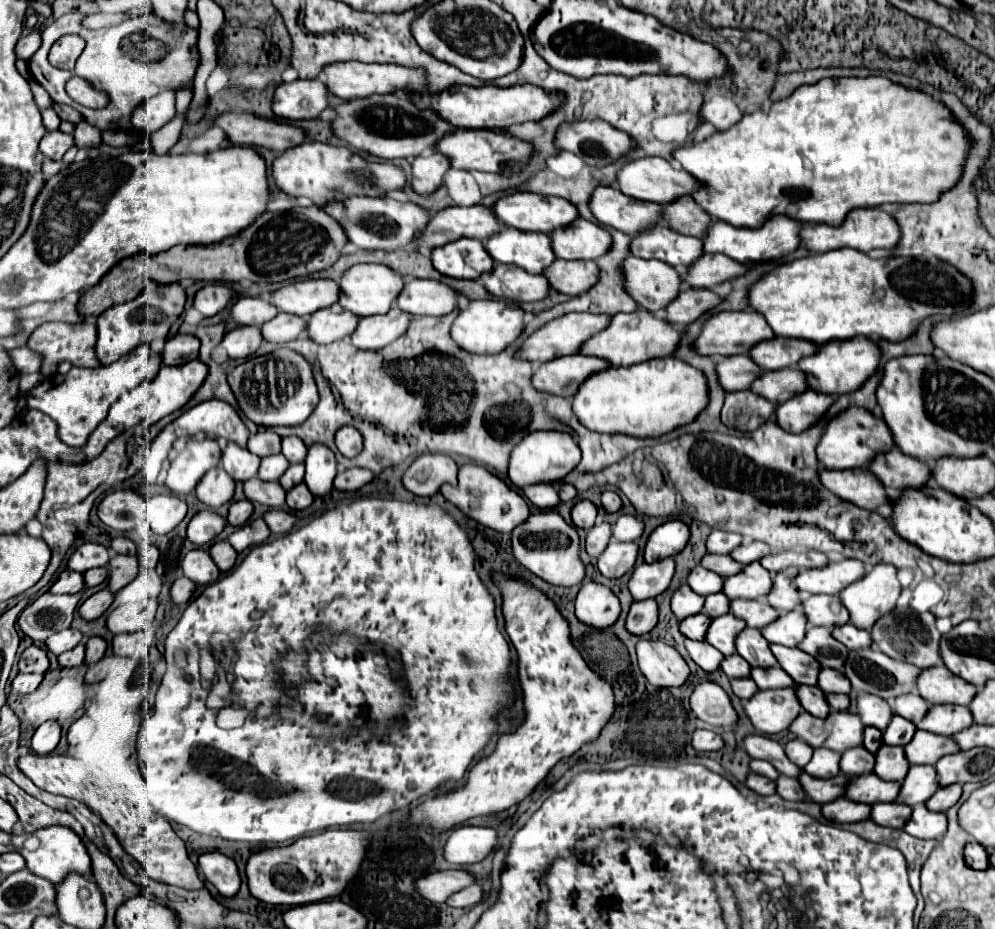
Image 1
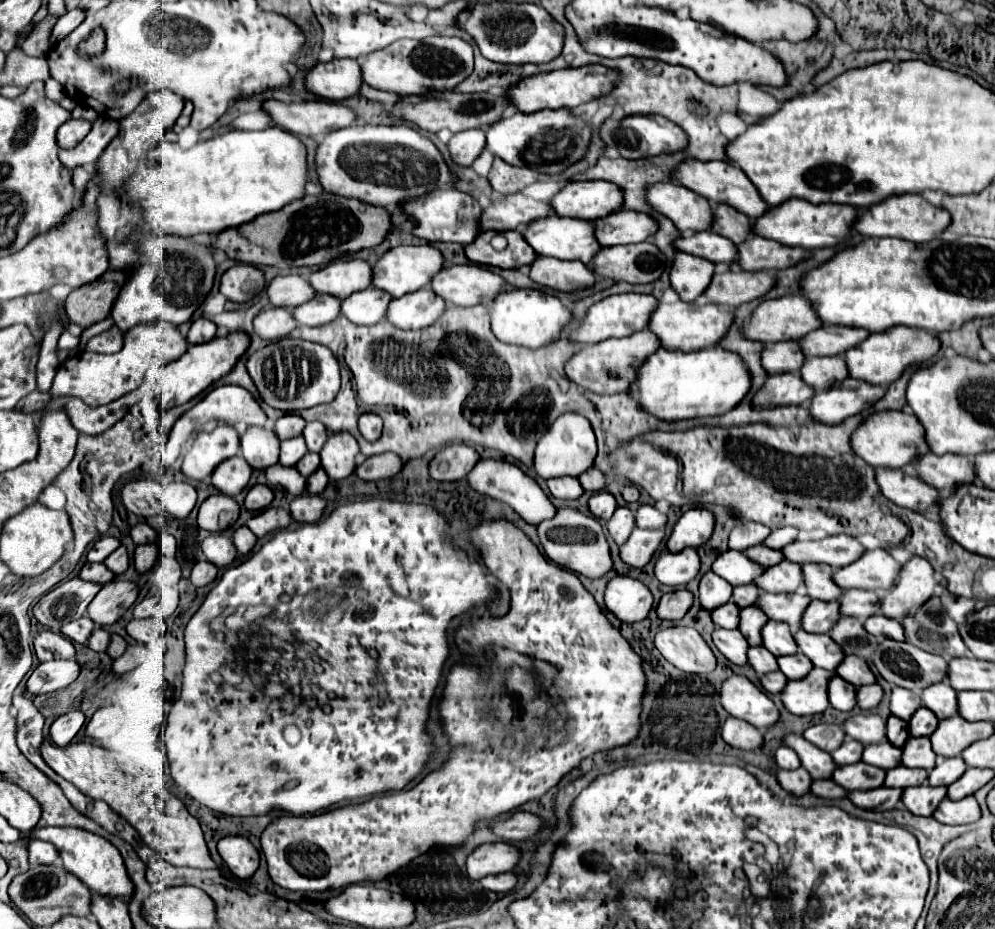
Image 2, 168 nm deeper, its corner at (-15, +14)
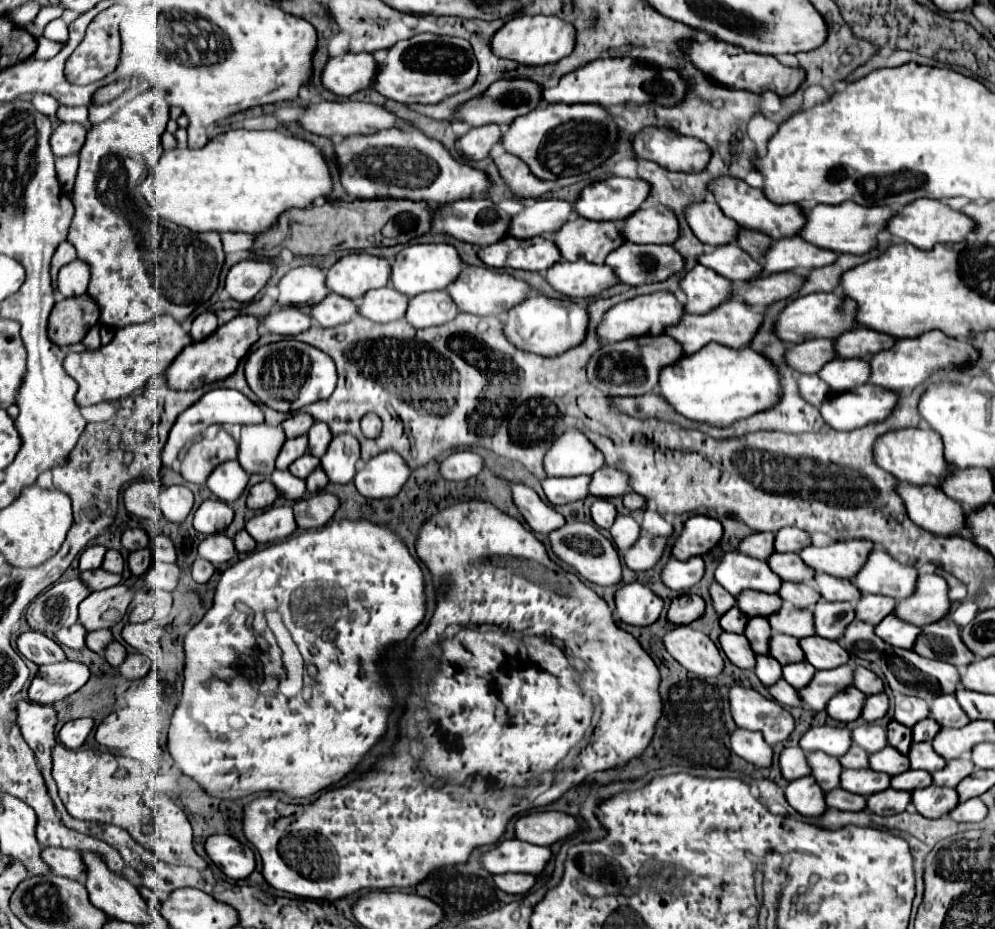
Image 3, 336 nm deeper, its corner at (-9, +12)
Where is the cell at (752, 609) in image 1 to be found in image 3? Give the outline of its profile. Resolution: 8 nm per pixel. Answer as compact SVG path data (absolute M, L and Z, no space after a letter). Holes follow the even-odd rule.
M783 603L781 611L775 611L767 619L775 633L785 633L785 635L791 635L797 639L815 635L813 611L809 607L799 609L799 607L789 607L789 603Z

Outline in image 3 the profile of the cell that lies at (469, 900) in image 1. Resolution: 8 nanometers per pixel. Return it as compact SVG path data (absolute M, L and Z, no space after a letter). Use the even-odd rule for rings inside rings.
M503 873L503 875L495 875L493 883L505 893L525 895L533 887L535 877L527 875L527 873Z

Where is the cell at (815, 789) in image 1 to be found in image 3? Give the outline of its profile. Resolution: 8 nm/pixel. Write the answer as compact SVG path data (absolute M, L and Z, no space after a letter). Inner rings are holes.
M843 769L841 789L857 793L857 795L871 795L871 793L887 789L889 779L891 777L887 773L877 773L877 771L871 771L871 769L865 769L865 771Z

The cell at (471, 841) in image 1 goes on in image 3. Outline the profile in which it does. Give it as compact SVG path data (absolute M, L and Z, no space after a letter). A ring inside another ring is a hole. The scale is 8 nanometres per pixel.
M533 811L515 821L515 837L533 845L551 845L577 827L575 817L559 811Z

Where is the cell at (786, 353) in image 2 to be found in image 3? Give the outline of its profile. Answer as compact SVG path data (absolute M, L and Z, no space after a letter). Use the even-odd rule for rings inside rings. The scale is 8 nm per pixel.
M807 339L785 351L785 361L799 373L817 373L831 359L835 359L833 339Z

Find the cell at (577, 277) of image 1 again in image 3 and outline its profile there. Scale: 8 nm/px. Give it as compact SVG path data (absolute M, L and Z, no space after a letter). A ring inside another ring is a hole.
M623 243L607 255L605 265L615 271L621 283L643 285L665 281L669 275L681 271L683 259L671 245Z

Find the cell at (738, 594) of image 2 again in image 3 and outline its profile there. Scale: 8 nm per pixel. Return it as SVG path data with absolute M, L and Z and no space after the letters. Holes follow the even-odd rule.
M743 591L741 595L737 595L737 607L749 617L767 617L781 607L781 597L761 591Z

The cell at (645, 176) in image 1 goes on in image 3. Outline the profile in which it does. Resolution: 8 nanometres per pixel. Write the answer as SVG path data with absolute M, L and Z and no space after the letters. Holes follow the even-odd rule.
M717 177L717 179L707 183L707 191L711 193L715 203L721 207L721 211L729 219L733 219L735 223L739 223L743 227L763 231L771 239L793 237L801 229L801 225L805 223L805 217L803 217L803 213L801 213L801 209L797 205L775 205L769 199L765 199L761 189L753 189L753 187L749 187L745 181L741 181L737 177Z

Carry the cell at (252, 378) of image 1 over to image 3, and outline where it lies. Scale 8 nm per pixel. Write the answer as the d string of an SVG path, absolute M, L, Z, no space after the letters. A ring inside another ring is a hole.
M281 339L251 353L245 363L245 377L259 401L283 413L295 413L305 405L331 397L337 383L333 359L327 353L295 339Z

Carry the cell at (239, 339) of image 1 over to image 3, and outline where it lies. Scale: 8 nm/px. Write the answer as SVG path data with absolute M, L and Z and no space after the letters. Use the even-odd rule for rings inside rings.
M283 307L273 309L263 321L261 327L275 335L299 335L311 327L311 317L297 307Z

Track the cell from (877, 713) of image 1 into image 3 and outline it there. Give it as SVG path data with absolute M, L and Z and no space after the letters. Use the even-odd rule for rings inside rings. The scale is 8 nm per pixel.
M895 695L895 719L905 727L913 727L917 721L925 719L927 715L929 715L929 707L923 699Z

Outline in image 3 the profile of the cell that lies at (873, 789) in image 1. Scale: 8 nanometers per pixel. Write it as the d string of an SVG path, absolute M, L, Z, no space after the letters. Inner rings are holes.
M905 771L899 775L891 777L891 787L893 789L903 789L903 791L913 791L919 787L927 787L931 785L931 775L927 771Z

